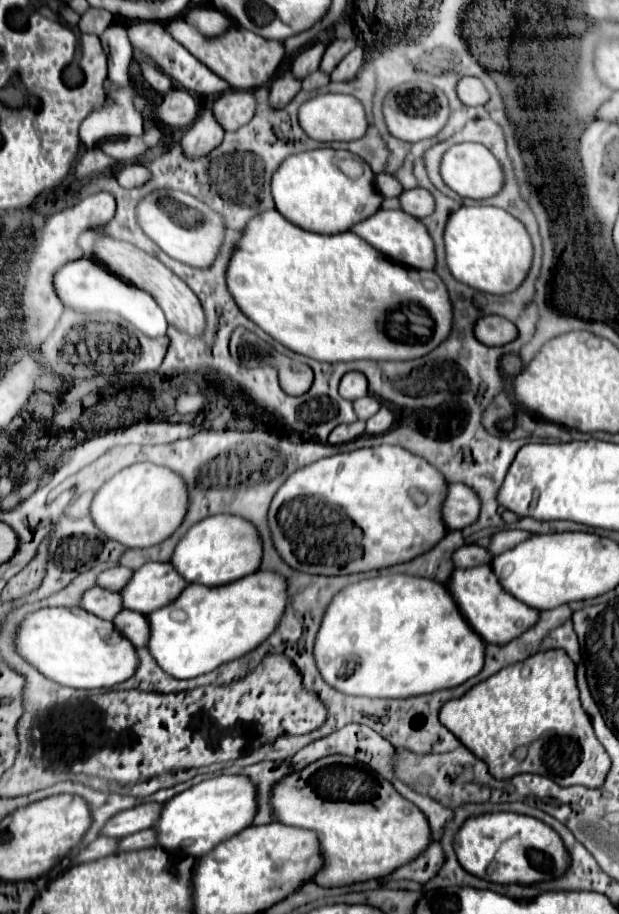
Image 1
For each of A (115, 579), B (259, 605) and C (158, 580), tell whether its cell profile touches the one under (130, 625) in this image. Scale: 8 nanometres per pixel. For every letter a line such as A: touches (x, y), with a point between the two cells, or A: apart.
A: apart
B: touches (149, 627)
C: touches (135, 610)

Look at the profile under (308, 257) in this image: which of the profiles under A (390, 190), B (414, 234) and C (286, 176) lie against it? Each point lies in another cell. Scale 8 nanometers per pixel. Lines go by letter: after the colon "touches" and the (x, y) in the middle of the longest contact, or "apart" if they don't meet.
A: apart
B: touches (385, 255)
C: touches (306, 228)

